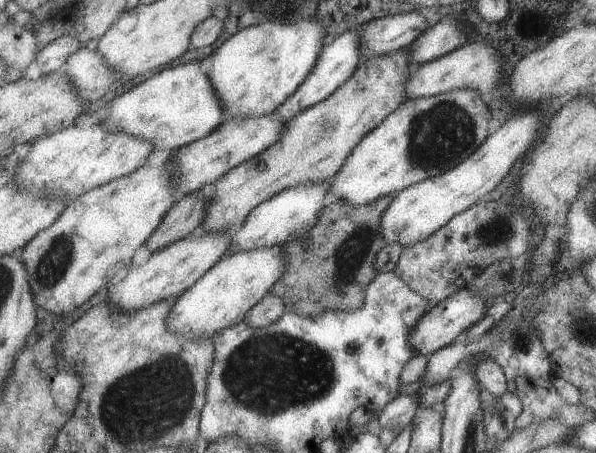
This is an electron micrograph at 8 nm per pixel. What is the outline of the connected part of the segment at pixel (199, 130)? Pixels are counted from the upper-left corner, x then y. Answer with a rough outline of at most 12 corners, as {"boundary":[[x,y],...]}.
{"boundary":[[199,60],[113,99],[107,131],[179,150],[226,115]]}

